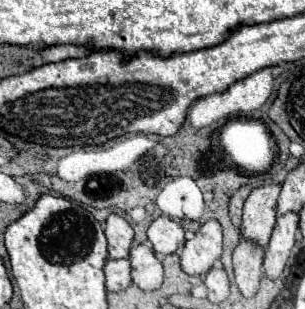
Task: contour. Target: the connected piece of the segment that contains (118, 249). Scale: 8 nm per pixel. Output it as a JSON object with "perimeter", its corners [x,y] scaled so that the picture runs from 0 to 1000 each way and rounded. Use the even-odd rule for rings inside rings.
{"perimeter":[[[364,693],[344,718],[344,764],[351,764],[351,841],[384,841],[384,835],[416,835],[430,790],[436,790],[436,738],[430,725],[384,699]]]}

